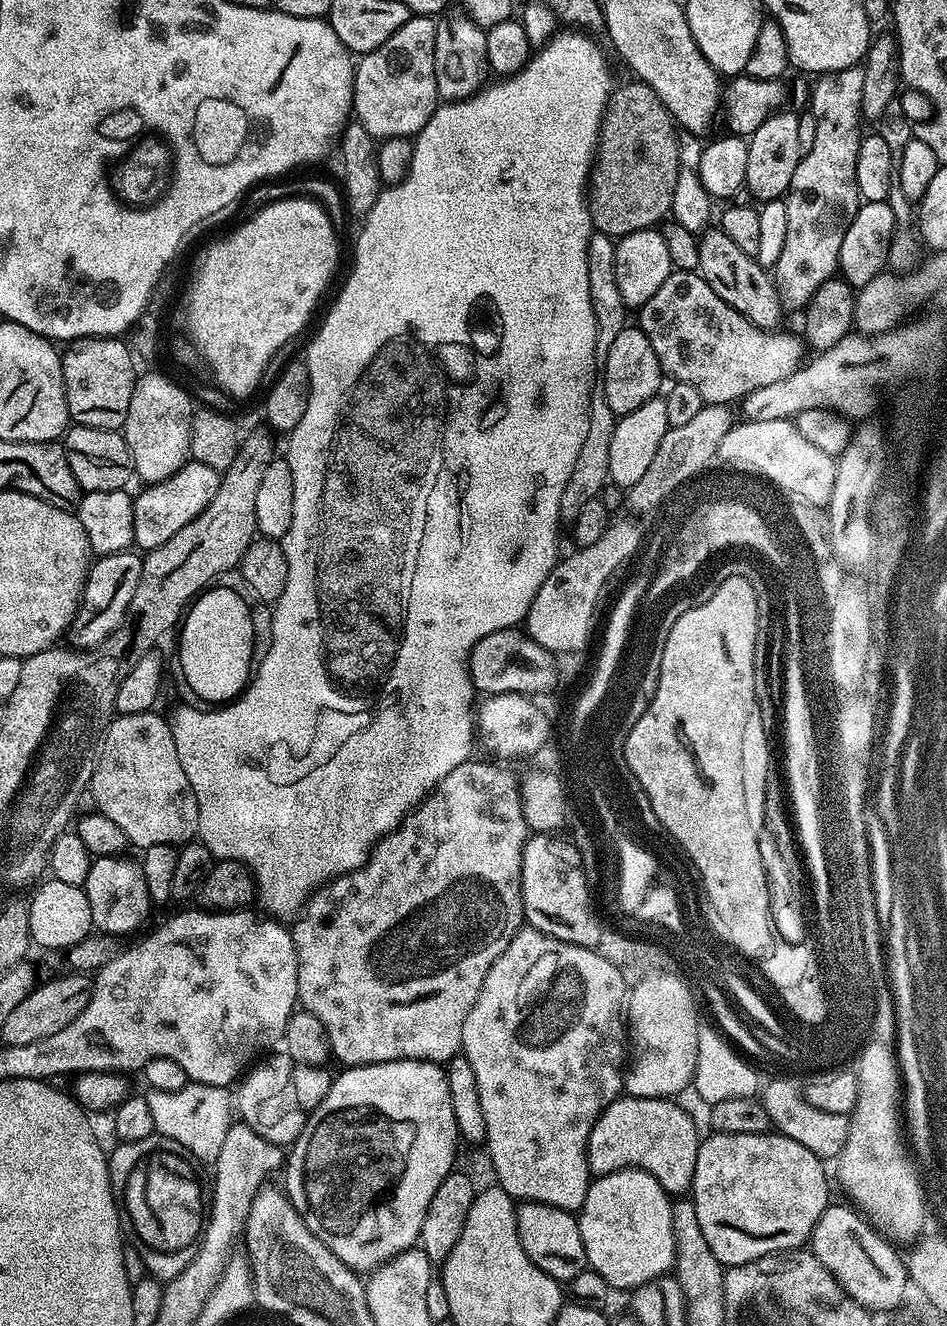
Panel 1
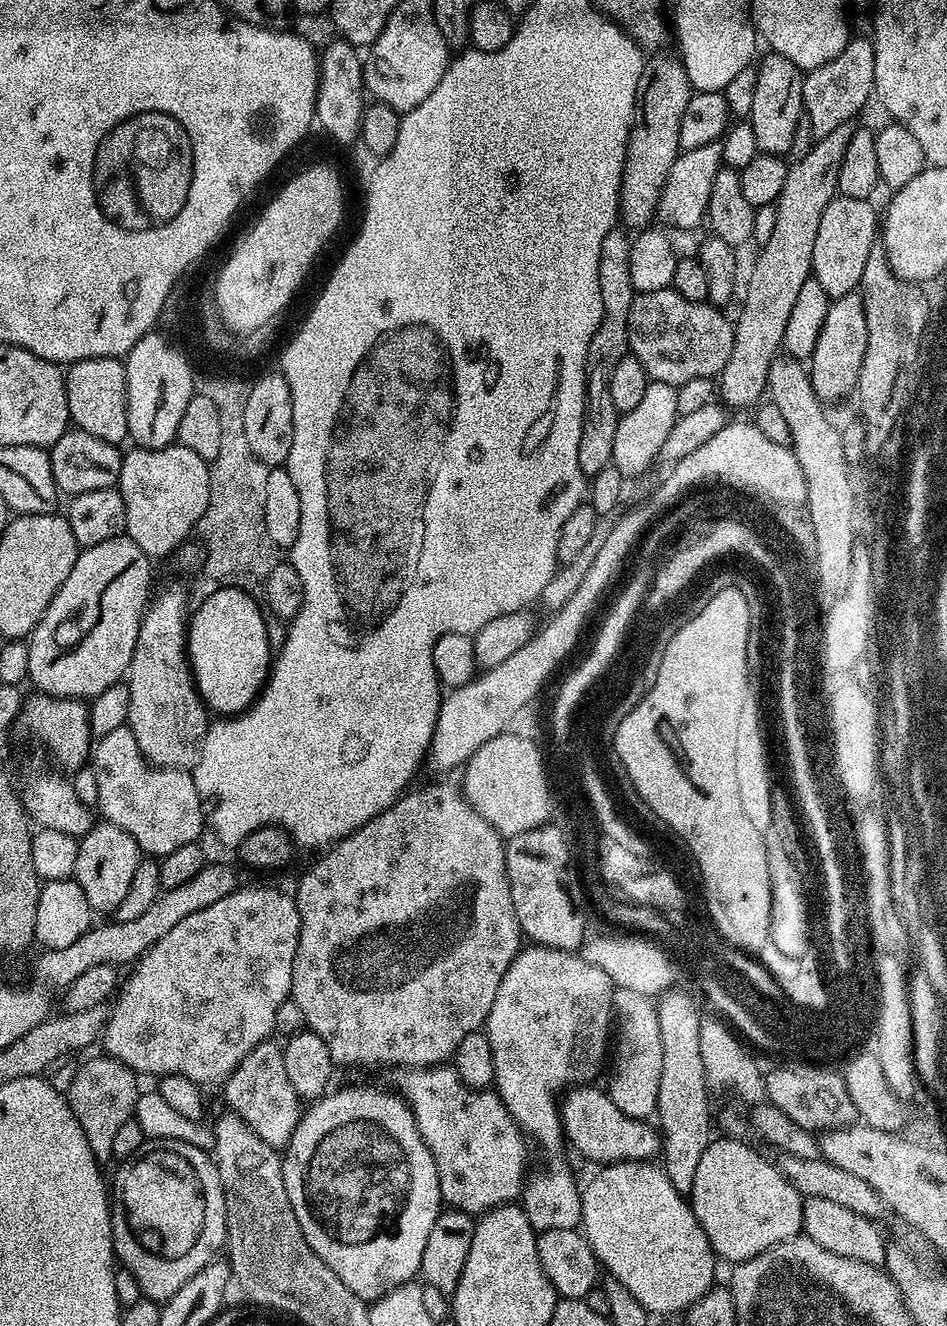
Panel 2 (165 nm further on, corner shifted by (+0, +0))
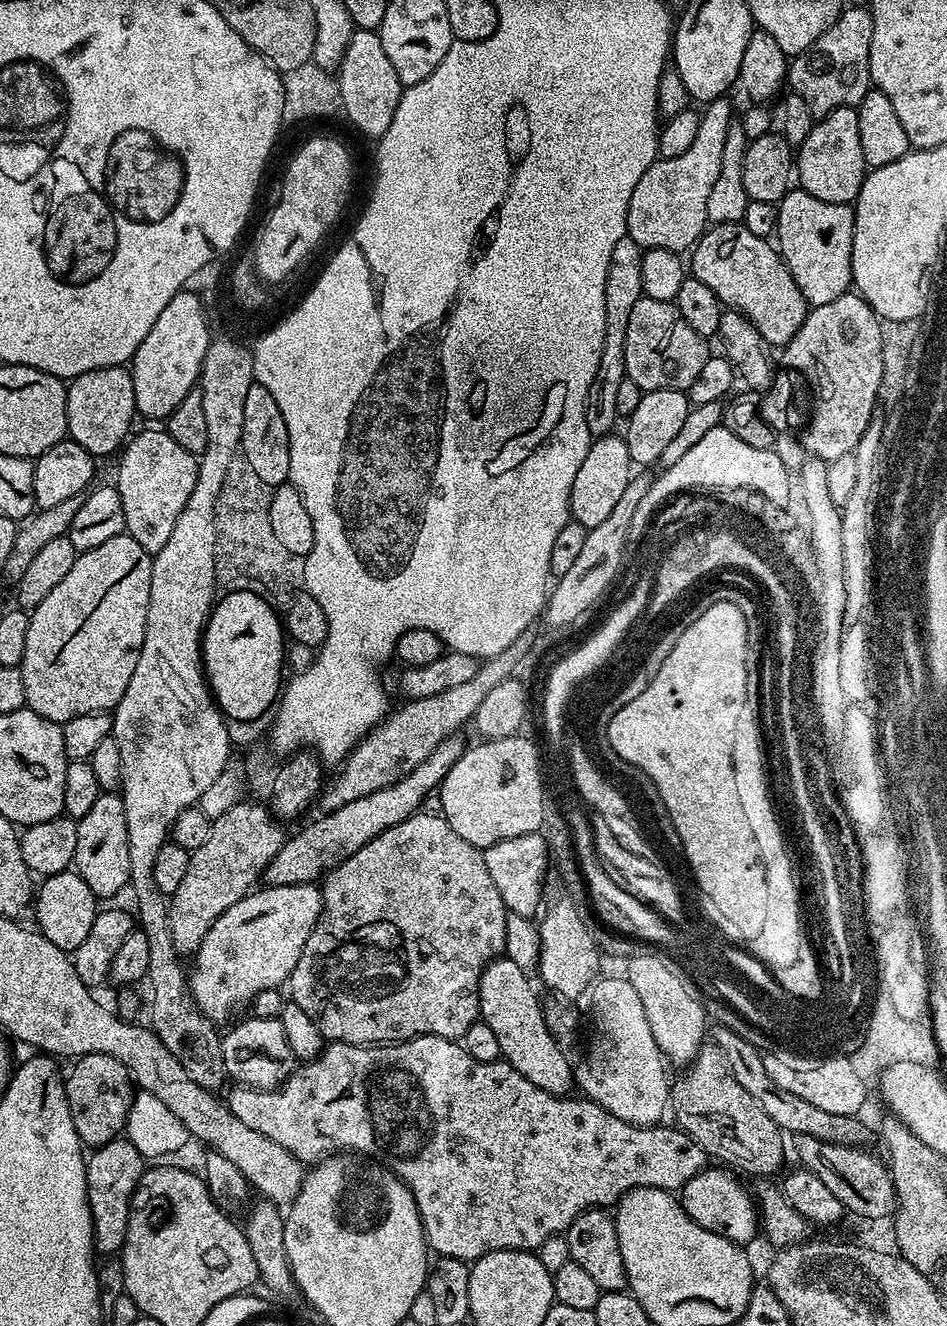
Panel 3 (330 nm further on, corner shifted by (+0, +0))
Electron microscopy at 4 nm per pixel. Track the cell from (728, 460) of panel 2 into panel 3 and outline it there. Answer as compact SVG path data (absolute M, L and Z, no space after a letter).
M723 426L710 430L710 434L705 434L683 458L678 458L678 462L674 462L674 466L663 469L659 474L660 477L657 475L653 479L650 490L646 490L642 502L638 502L638 510L634 510L633 528L644 525L648 520L648 514L656 507L656 503L663 500L669 492L674 492L677 488L688 487L690 484L718 484L719 486L750 484L753 487L764 489L764 492L773 500L779 500L783 496L790 496L787 488L793 481L793 473L788 472L783 458L776 453L776 450L772 448L758 450L758 446L749 446L729 428Z

